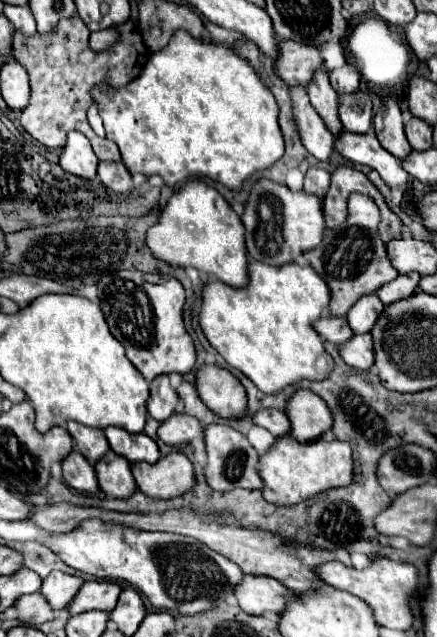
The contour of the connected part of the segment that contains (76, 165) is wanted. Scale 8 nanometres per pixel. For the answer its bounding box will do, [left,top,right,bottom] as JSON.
[60,131,100,179]

